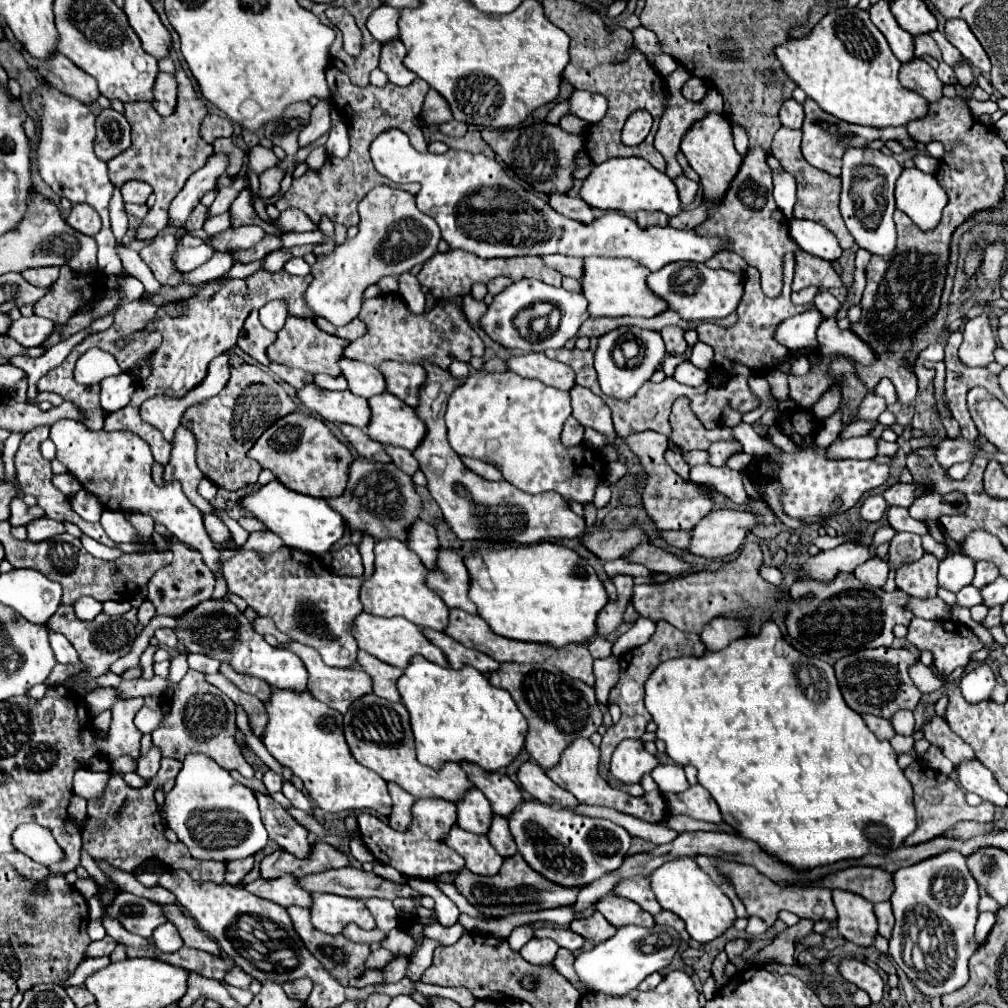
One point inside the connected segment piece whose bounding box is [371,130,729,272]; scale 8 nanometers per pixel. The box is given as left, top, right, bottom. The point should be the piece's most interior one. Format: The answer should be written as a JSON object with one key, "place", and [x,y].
{"place":[479,209]}

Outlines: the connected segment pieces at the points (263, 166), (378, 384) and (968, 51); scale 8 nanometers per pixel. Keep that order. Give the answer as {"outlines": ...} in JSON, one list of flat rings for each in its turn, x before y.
{"outlines":[[[253,146,251,148,247,168,255,170,255,172,263,172,263,170,267,170,271,166,277,166,277,164,279,164,279,158,269,148,263,148,263,146]],[[343,358,339,362,343,376,349,382,349,390,361,398,369,398,369,396,377,396,387,392,385,388,385,378,381,376,381,370,369,364,361,364,349,358]],[[953,18,947,20,945,24,945,38,983,74,989,74,991,70,991,62,983,50,983,46,979,44,979,40,975,38,975,34,971,32,971,28,965,24,965,20]]]}

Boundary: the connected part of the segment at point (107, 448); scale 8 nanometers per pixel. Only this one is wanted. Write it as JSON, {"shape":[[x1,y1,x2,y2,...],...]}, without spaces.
{"shape":[[63,418,51,424,49,438,57,446,57,460,63,462,67,470,83,484,83,488,95,494,105,508,153,516,153,520,157,524,165,524,177,540,199,550,213,574,219,572,219,550,205,532,203,514,197,506,193,506,187,500,187,496,181,490,171,490,165,496,161,496,161,486,157,486,151,480,151,450,139,436,131,432,91,432,81,422]]}

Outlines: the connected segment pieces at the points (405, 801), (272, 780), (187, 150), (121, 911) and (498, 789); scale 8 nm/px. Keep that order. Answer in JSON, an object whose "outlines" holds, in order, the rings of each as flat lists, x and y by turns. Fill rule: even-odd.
{"outlines":[[[389,784,389,794,393,798,393,814,389,816,389,826,395,830,407,830,411,824,411,808,413,808,413,796,399,788,397,784]],[[269,770,269,772,265,772,265,776,263,776,263,784,265,784,265,788,267,788,269,792,279,792,281,786,283,786,283,778,281,778,277,772]],[[171,50,171,58,177,64,177,82,179,82,179,98,177,110,169,118,163,118,155,112,149,102,129,102,125,104,125,118,131,124,131,148,109,160,109,180,115,188,121,188,129,180,147,182,157,196,155,206,141,220,139,230,135,232,137,240,153,240,167,224,167,208,177,192,185,186,187,178,197,172,197,168,205,166,205,160,213,154,213,146,203,142,199,136,201,120,207,116,207,108,203,100,197,96,189,76,181,70,175,52]],[[129,892,117,894,111,906,111,916,117,918,129,932,139,934,143,938,151,938,155,928,167,922,167,916,159,904]],[[461,764,469,776,469,780,475,784,477,790,481,790,487,800,493,806,493,812,497,816,509,816,521,802,523,802,523,794,519,790,519,786,509,780,507,776,501,776,499,772,485,772,483,768,475,766,475,764]]]}

